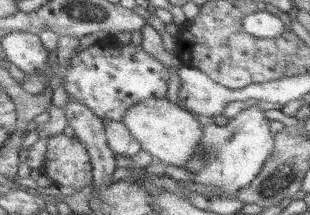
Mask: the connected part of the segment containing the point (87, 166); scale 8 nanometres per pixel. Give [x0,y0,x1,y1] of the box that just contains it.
[45,134,94,191]

